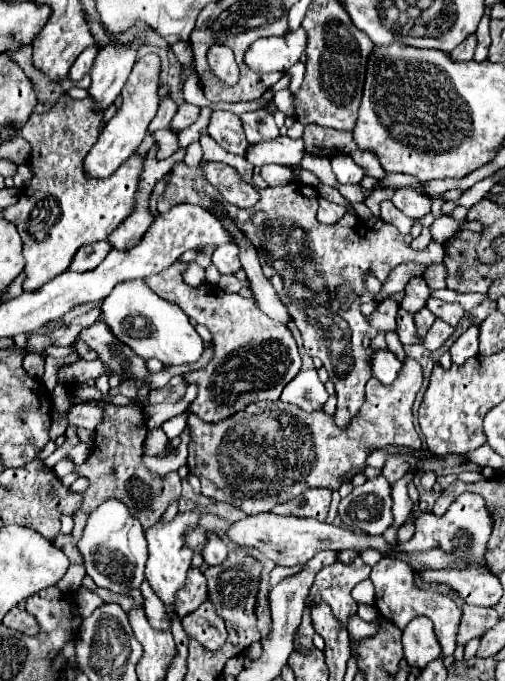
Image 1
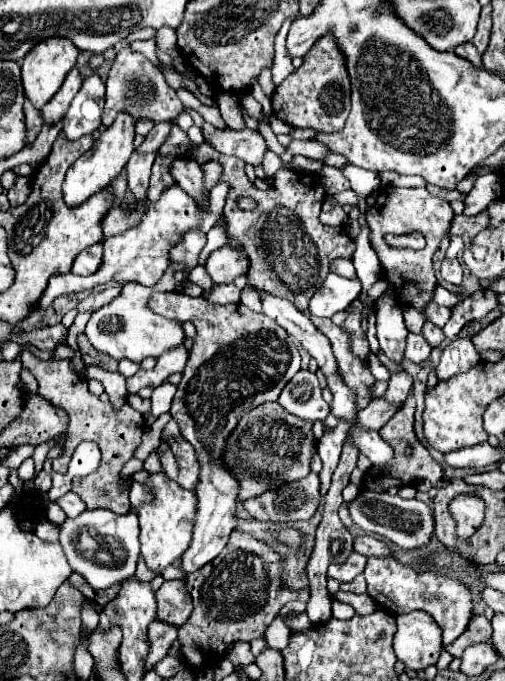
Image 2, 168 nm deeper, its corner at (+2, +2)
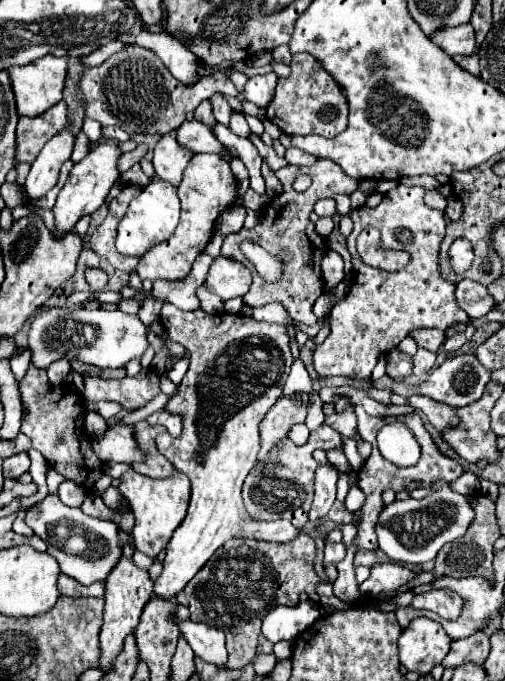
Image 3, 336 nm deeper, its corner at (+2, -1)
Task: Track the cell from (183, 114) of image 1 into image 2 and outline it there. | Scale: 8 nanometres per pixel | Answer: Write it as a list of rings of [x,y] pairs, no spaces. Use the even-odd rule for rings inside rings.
[[[158,122],[146,136],[144,144],[138,148],[140,152],[152,152],[152,150],[158,150],[162,146],[162,142],[168,138],[170,134],[170,128],[172,128],[174,122]]]

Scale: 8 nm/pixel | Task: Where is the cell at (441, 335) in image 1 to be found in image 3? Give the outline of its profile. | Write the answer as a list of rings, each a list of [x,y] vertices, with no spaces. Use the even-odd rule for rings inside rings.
[[[412,329],[410,333],[408,333],[416,343],[418,343],[418,347],[422,347],[422,349],[426,349],[426,351],[438,351],[440,347],[442,347],[442,343],[444,343],[444,331],[436,331],[436,329]]]

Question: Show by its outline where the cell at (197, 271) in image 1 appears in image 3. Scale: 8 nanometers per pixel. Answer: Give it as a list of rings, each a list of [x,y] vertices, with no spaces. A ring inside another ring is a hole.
[[[198,153],[190,159],[188,167],[184,169],[184,177],[178,185],[178,197],[182,203],[182,215],[180,215],[180,223],[174,229],[172,237],[168,237],[166,241],[158,243],[156,247],[152,247],[150,251],[146,251],[136,267],[140,279],[166,279],[166,281],[176,281],[176,279],[184,279],[184,275],[188,275],[188,271],[192,269],[192,263],[196,259],[196,255],[200,255],[200,251],[204,251],[204,247],[208,245],[208,241],[212,239],[212,231],[214,231],[214,223],[220,217],[222,211],[230,209],[238,197],[238,181],[230,171],[230,165],[214,153]]]

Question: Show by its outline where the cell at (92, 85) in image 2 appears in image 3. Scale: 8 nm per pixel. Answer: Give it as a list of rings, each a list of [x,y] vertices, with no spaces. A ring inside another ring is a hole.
[[[64,129],[60,135],[52,137],[44,145],[40,155],[32,163],[32,169],[24,183],[24,195],[28,203],[36,203],[56,185],[60,165],[70,159],[72,149],[74,149],[74,137],[68,129]]]

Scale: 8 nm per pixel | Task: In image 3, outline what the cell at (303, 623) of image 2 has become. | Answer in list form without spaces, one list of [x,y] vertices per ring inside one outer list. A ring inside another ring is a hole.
[[[302,601],[298,607],[276,607],[264,617],[262,633],[268,641],[278,643],[284,639],[296,639],[320,617],[320,607],[312,601]]]

